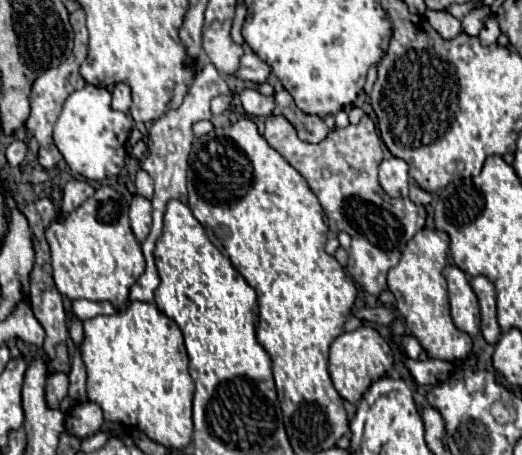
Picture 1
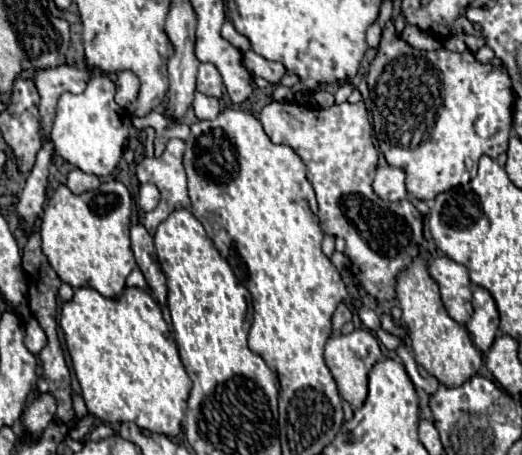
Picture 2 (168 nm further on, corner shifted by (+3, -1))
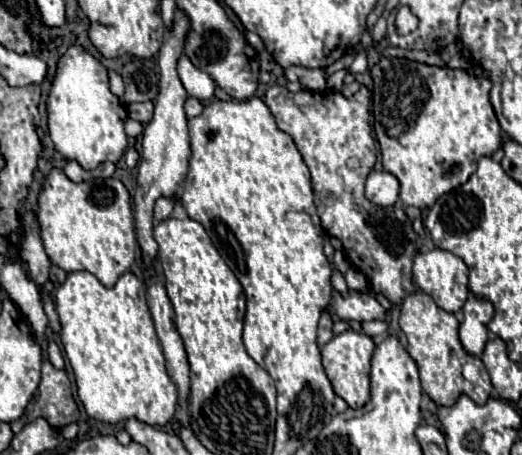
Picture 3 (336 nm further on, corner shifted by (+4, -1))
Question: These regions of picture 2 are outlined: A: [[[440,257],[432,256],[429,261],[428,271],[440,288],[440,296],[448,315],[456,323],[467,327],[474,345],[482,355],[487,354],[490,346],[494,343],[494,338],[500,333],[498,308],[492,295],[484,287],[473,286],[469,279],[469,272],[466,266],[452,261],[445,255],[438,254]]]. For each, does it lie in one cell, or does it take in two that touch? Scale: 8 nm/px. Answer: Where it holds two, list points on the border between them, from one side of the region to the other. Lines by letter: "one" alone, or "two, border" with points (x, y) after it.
A: two, border (473, 286), (471, 299), (472, 313), (465, 326)

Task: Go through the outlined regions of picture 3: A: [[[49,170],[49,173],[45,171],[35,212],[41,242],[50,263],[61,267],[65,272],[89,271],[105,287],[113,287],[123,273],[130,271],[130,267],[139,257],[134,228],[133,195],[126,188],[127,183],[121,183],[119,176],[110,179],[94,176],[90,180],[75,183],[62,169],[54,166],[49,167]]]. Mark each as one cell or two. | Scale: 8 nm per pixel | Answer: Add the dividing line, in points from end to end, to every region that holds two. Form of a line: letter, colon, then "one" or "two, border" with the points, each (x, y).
A: one

